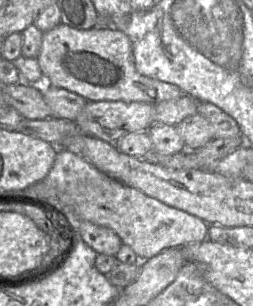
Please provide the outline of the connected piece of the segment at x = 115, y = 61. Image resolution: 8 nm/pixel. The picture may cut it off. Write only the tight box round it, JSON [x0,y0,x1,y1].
[37,23,184,104]

